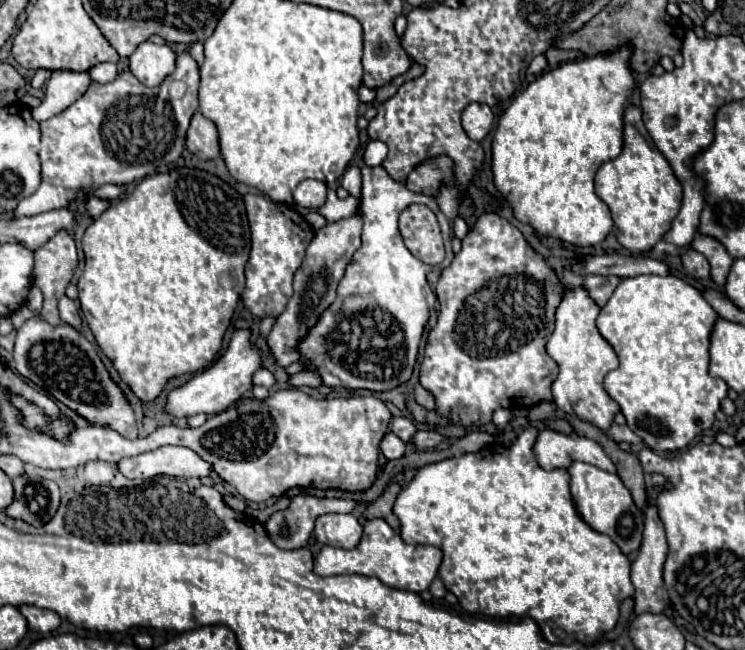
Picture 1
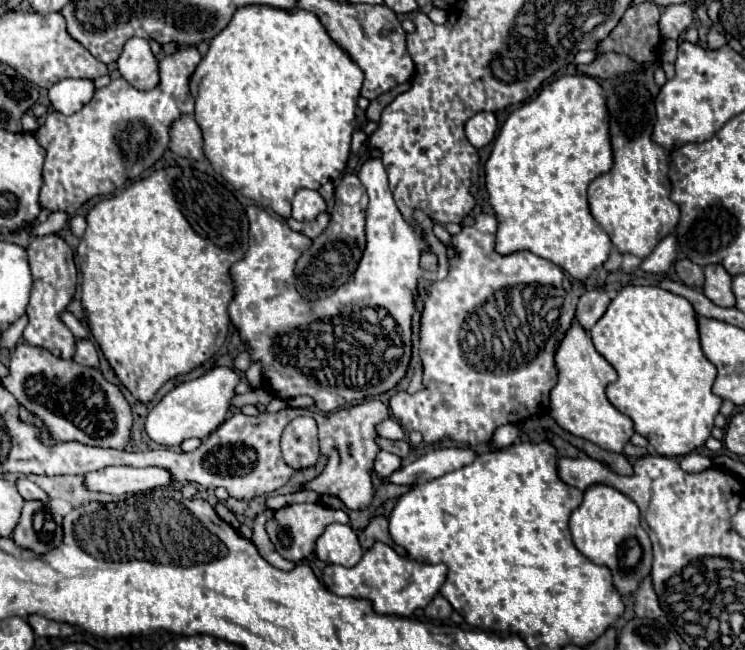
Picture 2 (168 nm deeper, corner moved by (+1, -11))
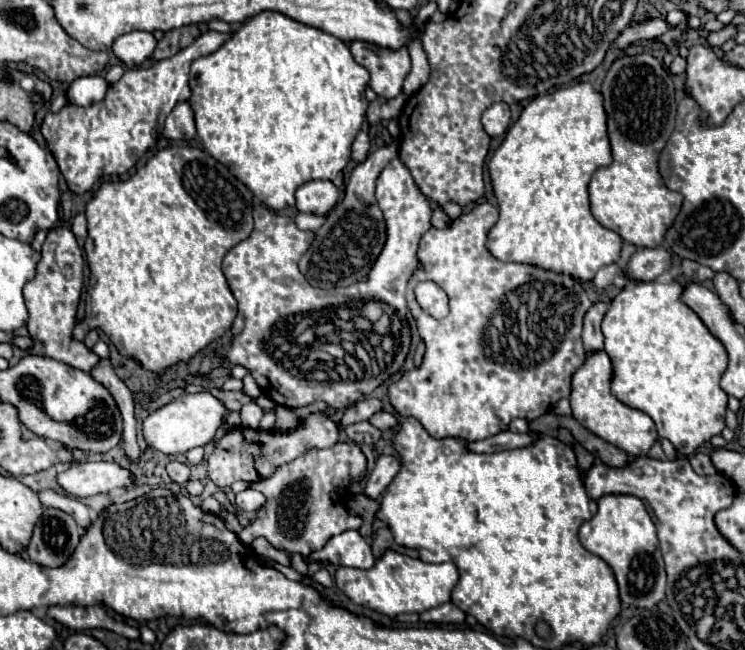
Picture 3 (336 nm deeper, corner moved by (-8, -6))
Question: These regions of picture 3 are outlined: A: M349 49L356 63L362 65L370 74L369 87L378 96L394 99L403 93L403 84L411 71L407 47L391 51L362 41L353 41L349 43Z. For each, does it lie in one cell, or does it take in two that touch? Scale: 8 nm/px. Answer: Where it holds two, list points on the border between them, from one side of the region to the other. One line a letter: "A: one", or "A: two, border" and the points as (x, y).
A: one

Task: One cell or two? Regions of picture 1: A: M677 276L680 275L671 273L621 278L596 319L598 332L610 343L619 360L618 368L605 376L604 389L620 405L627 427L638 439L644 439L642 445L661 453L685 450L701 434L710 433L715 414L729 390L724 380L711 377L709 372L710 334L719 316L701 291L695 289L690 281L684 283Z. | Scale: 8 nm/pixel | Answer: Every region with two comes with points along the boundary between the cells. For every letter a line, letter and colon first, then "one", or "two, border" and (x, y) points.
A: one

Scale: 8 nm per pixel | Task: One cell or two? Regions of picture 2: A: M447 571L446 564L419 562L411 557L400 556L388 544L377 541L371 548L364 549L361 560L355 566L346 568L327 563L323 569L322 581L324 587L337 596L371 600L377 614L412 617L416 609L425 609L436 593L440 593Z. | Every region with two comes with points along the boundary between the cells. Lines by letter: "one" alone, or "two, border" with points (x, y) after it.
A: one

